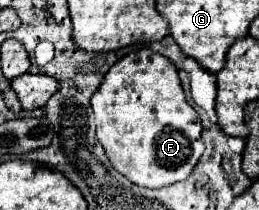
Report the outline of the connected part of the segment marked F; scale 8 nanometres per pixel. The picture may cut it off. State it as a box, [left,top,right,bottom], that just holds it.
[91,48,203,188]

